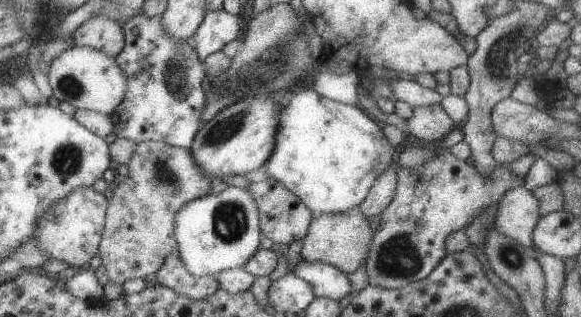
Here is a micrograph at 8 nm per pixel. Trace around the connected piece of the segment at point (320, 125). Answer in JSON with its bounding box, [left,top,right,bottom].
[265,86,397,215]

